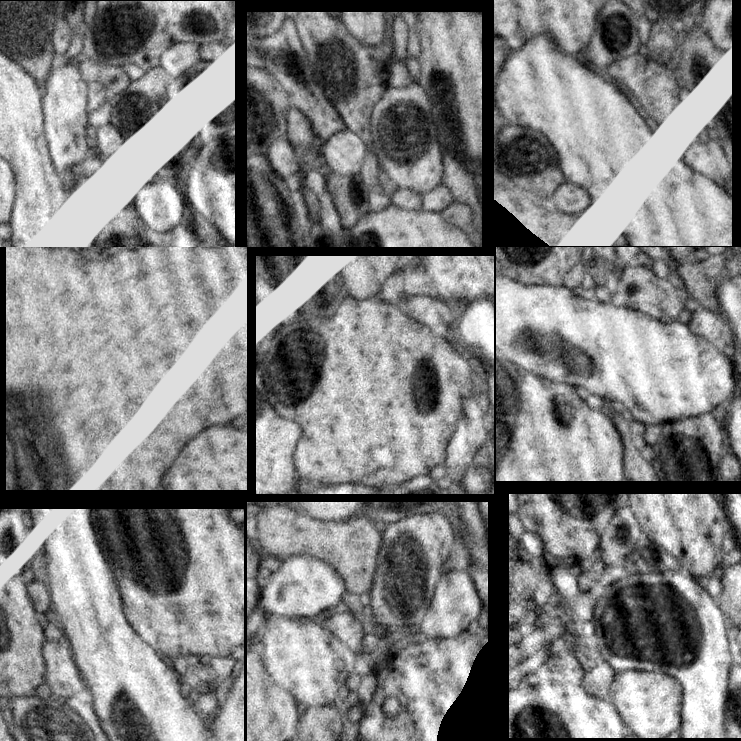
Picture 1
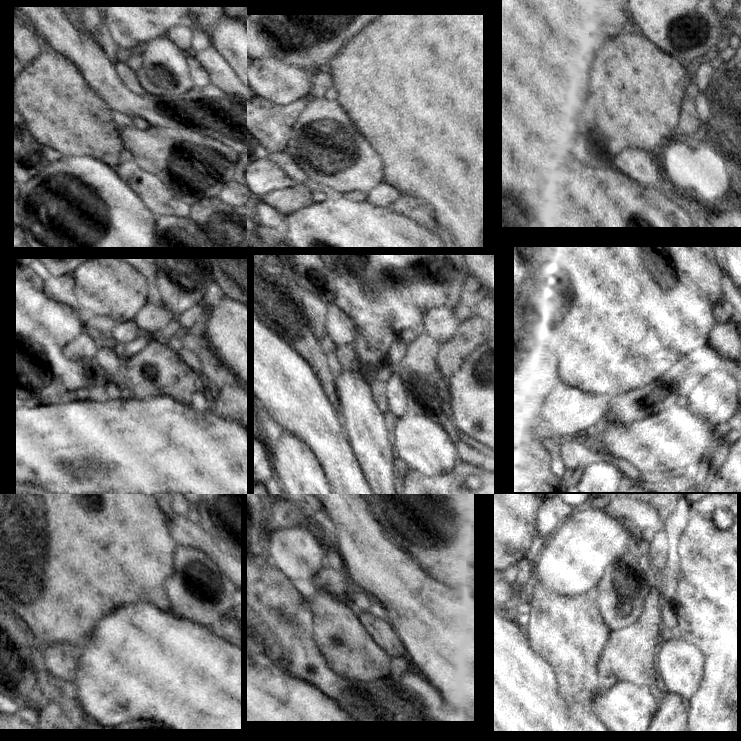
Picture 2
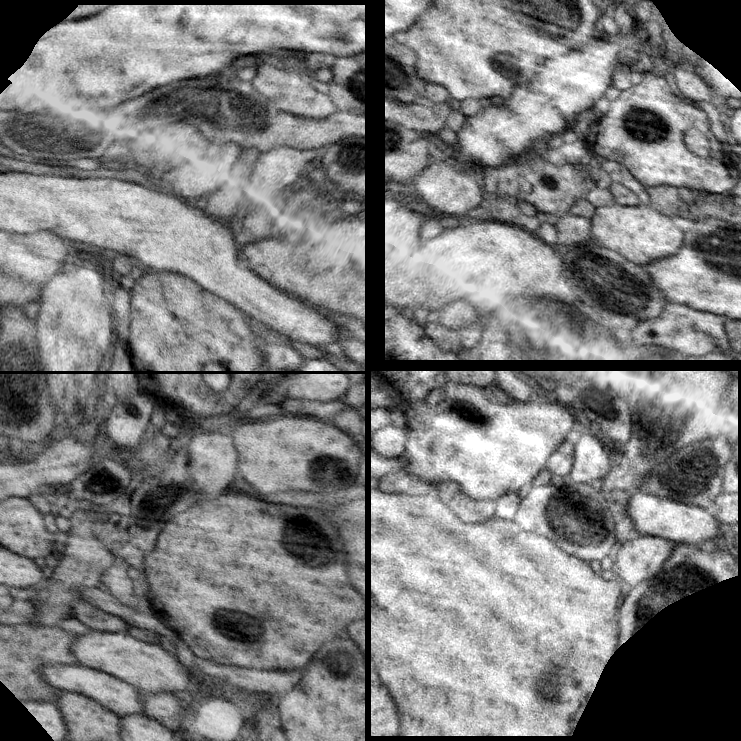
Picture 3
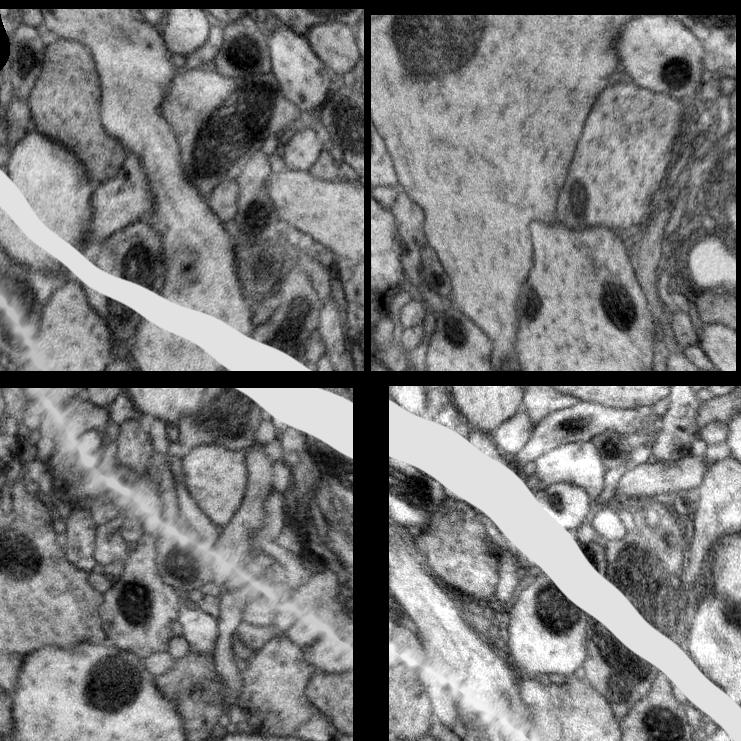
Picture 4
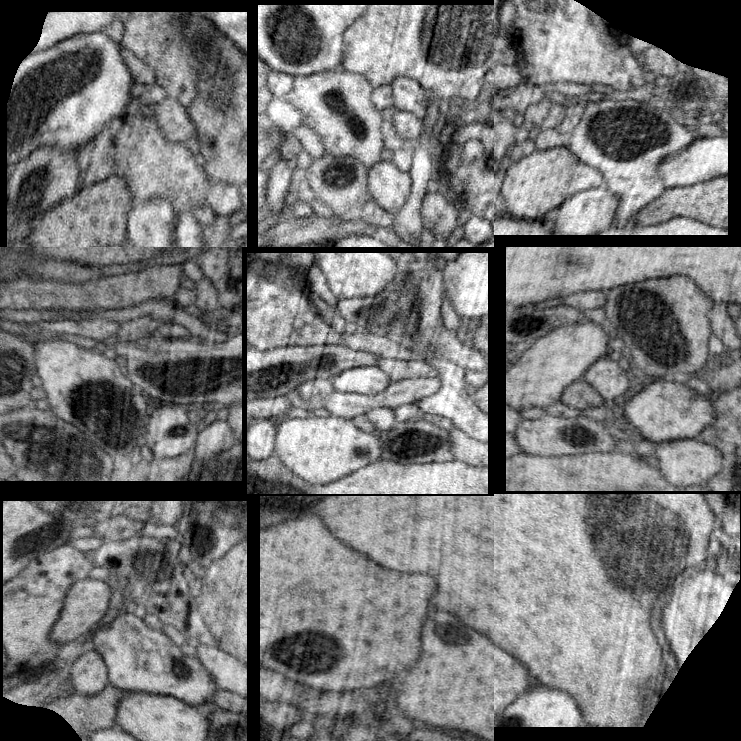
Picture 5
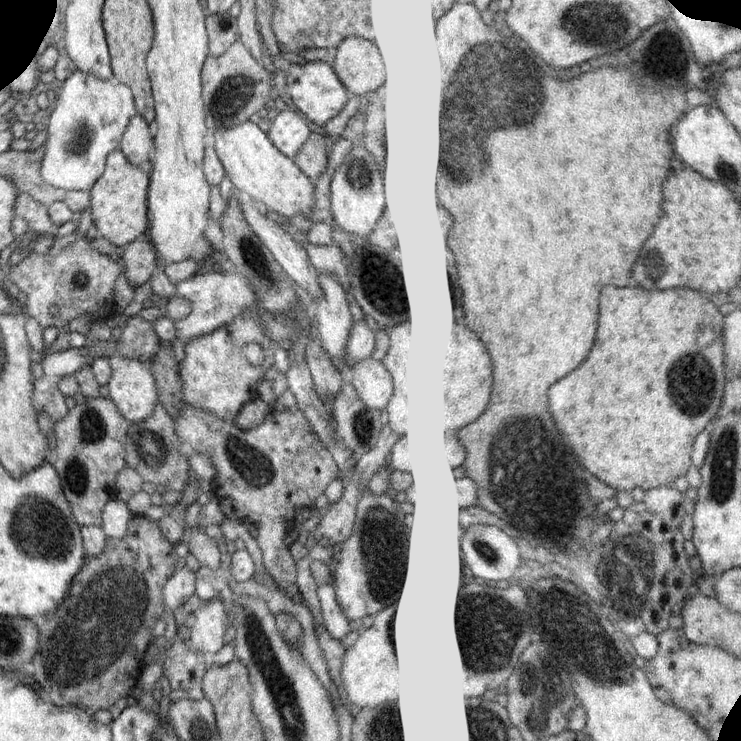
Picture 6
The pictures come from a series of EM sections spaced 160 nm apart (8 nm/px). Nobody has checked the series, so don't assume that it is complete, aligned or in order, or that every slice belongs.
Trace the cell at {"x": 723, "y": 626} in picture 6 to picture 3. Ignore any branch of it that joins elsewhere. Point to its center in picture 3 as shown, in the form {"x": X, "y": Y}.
{"x": 15, "y": 523}

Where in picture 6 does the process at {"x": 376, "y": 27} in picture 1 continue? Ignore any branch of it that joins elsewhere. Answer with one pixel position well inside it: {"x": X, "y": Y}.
{"x": 359, "y": 63}

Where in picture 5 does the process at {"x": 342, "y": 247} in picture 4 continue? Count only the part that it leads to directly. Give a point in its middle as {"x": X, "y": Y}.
{"x": 551, "y": 361}

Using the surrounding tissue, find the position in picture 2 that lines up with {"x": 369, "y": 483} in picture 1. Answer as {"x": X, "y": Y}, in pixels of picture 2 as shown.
{"x": 639, "y": 376}

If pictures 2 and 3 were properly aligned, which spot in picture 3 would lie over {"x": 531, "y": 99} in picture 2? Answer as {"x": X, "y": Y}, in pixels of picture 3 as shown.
{"x": 435, "y": 648}

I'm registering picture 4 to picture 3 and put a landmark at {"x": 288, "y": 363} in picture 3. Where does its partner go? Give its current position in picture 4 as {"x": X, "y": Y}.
{"x": 394, "y": 483}

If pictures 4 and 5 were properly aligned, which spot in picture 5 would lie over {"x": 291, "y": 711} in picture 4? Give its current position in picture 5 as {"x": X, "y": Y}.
{"x": 129, "y": 161}

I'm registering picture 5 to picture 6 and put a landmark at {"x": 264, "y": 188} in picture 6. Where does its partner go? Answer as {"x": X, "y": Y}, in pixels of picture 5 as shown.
{"x": 556, "y": 342}

